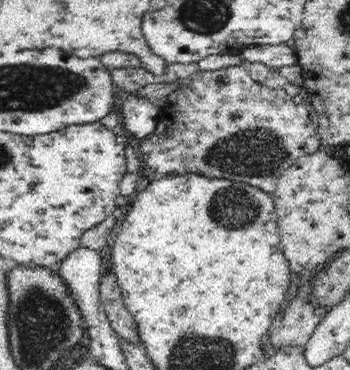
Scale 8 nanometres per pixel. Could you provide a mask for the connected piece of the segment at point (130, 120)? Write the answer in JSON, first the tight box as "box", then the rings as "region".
{"box":[122,91,160,139],"region":[[[130,91],[127,92],[122,108],[125,129],[138,139],[153,135],[160,115],[156,101],[143,97],[137,91]]]}

